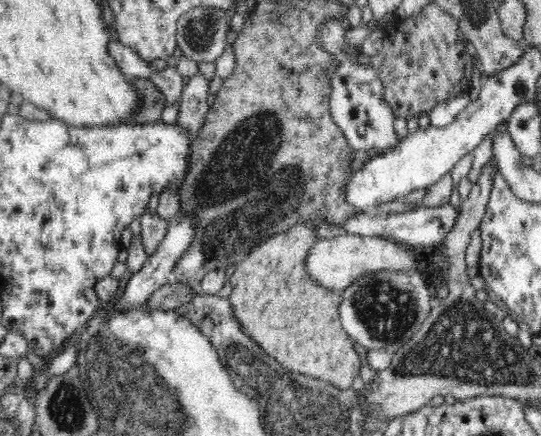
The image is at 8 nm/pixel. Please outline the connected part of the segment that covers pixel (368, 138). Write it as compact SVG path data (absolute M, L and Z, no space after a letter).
M330 18L324 22L318 34L320 47L332 53L332 57L336 59L334 67L328 68L330 115L352 149L366 151L372 148L372 150L377 150L378 154L390 152L399 144L393 124L396 117L392 107L382 97L384 87L374 68L367 62L360 64L356 59L357 54L350 55L344 52L344 47L348 45L344 39L344 32L340 21Z

